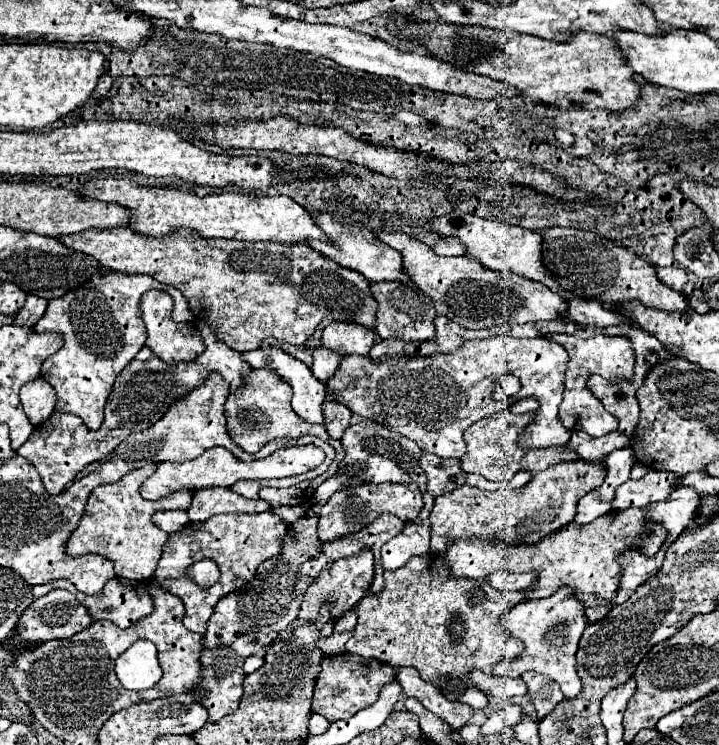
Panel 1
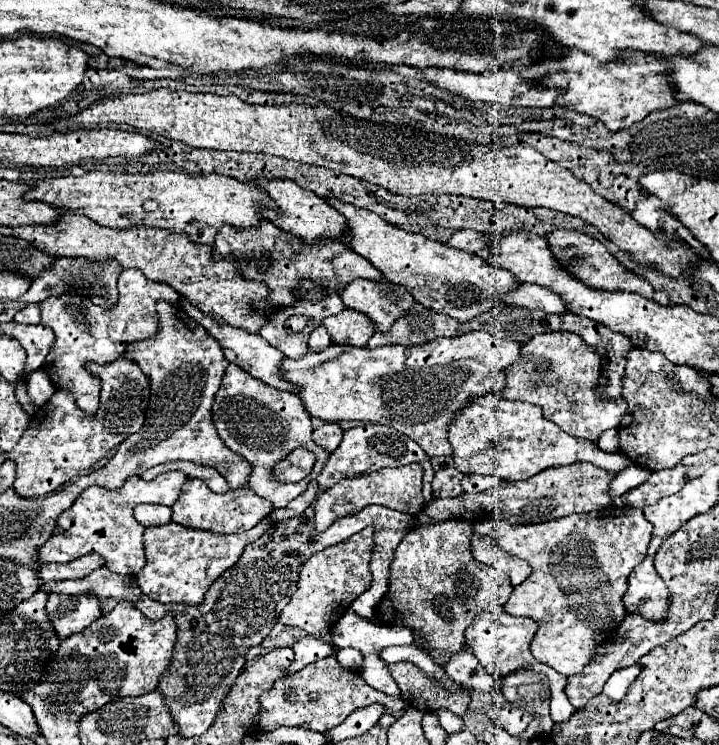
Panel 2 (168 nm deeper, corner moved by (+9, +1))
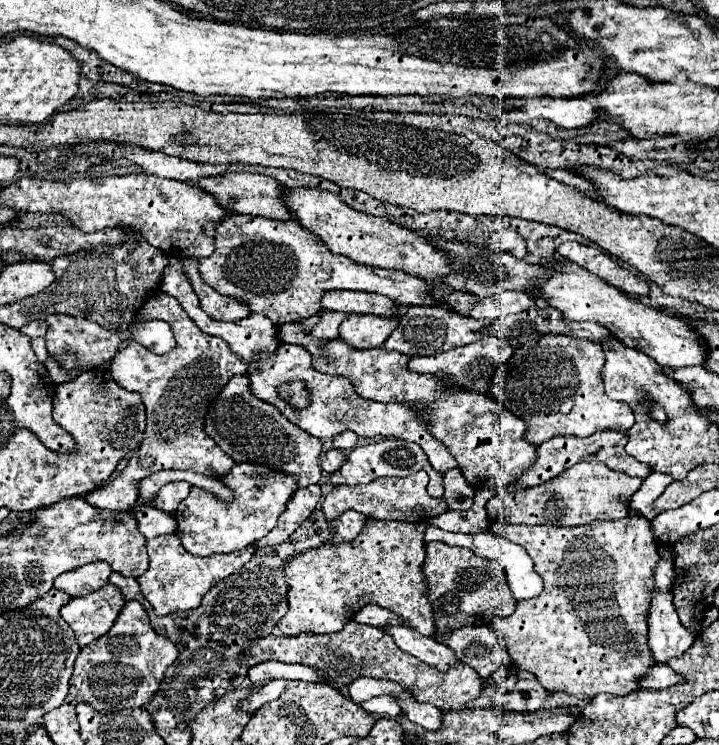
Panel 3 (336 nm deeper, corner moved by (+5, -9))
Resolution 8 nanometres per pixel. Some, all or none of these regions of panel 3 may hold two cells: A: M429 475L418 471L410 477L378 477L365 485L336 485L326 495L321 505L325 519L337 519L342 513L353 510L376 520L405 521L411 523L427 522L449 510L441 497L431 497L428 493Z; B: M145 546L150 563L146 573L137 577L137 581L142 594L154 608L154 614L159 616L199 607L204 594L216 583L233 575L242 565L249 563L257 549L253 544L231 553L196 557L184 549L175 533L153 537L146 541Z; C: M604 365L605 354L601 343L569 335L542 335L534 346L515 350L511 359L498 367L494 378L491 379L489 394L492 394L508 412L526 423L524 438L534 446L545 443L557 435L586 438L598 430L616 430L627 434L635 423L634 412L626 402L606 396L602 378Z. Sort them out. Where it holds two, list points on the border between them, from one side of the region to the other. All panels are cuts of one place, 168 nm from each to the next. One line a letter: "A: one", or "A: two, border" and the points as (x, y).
A: one
B: one
C: one

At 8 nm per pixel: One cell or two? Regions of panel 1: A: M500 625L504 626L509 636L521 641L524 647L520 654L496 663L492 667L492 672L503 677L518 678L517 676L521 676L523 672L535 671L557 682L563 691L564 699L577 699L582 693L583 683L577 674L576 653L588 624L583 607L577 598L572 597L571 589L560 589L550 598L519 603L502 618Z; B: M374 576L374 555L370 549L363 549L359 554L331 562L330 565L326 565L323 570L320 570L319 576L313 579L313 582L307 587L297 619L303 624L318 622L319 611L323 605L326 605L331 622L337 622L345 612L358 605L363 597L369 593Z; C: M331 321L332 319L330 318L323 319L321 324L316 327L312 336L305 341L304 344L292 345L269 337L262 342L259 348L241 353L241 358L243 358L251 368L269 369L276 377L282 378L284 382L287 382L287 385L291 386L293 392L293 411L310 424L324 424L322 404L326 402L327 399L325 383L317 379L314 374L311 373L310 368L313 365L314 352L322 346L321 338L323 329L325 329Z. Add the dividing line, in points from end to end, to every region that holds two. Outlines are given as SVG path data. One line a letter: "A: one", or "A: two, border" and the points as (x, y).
A: one
B: one
C: two, border (260, 347), (269, 345), (279, 347), (302, 361), (309, 368)

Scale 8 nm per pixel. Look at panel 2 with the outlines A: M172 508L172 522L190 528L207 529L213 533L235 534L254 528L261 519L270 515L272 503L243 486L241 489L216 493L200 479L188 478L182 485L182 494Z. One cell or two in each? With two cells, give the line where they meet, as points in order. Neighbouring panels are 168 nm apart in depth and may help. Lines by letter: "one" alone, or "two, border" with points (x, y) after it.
A: one

